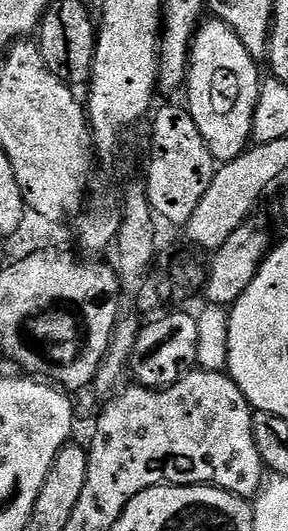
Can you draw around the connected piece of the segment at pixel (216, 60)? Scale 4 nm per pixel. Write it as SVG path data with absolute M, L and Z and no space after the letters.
M217 19L201 22L194 42L190 44L184 105L190 110L196 127L200 127L200 135L215 162L236 159L251 144L252 119L260 84L257 65L256 59L245 49L230 26Z

